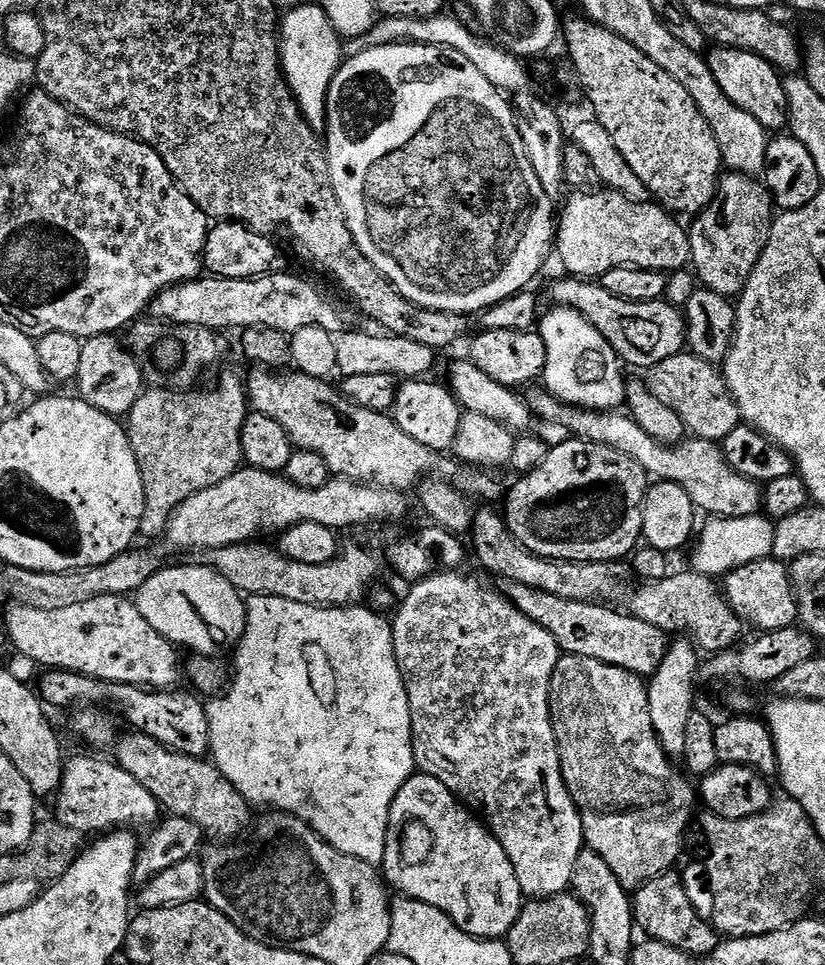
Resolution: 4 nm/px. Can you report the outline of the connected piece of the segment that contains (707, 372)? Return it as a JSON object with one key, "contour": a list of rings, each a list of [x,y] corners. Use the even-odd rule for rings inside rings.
{"contour":[[[685,350],[674,354],[672,368],[672,409],[682,418],[685,429],[693,437],[702,440],[727,441],[730,430],[741,427],[742,415],[733,389],[724,381],[717,365],[697,356],[695,351]],[[693,432],[693,433],[692,433]]]}

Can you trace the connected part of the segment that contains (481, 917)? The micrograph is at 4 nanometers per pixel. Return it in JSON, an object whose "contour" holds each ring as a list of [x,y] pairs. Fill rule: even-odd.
{"contour":[[[413,774],[390,806],[388,831],[400,835],[400,865],[392,876],[393,889],[396,887],[407,899],[442,910],[462,931],[477,940],[507,937],[522,907],[518,874],[514,874],[514,866],[510,866],[510,858],[506,858],[506,850],[502,850],[498,838],[465,807],[460,797],[438,782],[438,778]]]}

